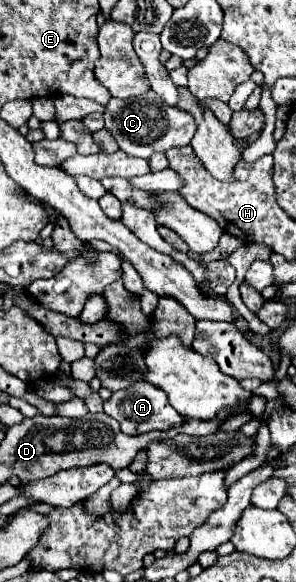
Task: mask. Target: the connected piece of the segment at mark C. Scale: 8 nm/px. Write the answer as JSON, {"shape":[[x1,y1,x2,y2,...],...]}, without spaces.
{"shape":[[147,92,141,100,109,100,105,112,105,128,113,134,119,148,129,156,149,158,153,152,167,152,169,148,181,148,191,142,197,132,193,116,179,108,165,108,155,92]]}

